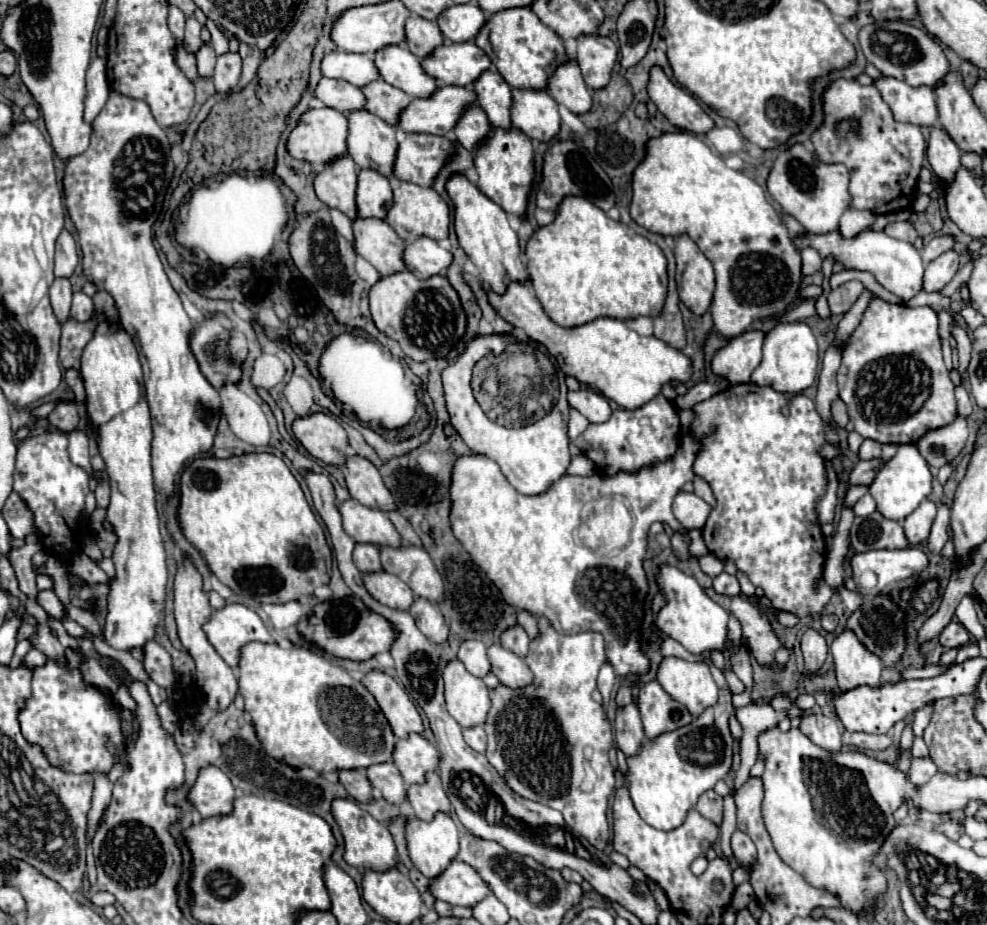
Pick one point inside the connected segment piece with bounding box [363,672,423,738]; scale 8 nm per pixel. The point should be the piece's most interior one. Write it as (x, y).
(403, 716)

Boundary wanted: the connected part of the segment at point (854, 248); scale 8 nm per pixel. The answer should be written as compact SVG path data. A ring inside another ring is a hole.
M863 230L853 238L841 238L839 232L829 232L825 236L813 236L813 234L803 234L795 240L797 248L801 246L813 246L819 250L819 254L825 256L835 256L837 262L843 262L845 268L857 268L857 270L867 270L871 274L875 274L875 278L895 296L899 296L903 302L907 302L909 298L913 298L915 294L919 294L923 290L923 272L925 272L925 264L921 260L921 252L909 244L909 242L901 242L895 240L891 236L887 236L885 232L877 232L877 230Z

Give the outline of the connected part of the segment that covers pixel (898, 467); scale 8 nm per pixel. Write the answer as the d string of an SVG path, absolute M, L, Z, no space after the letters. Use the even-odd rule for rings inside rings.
M909 444L909 446L899 446L897 454L879 470L879 474L875 476L875 480L869 486L869 494L875 498L877 502L877 510L889 518L889 520L903 520L907 518L919 504L921 500L925 500L931 494L931 470L925 462L925 458L921 458L919 450Z

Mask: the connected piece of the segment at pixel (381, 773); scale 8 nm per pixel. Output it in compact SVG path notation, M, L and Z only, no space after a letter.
M393 762L369 766L365 772L367 772L369 782L383 792L383 798L387 802L399 806L401 802L407 800L407 786L401 778L401 772L397 770L397 766Z

